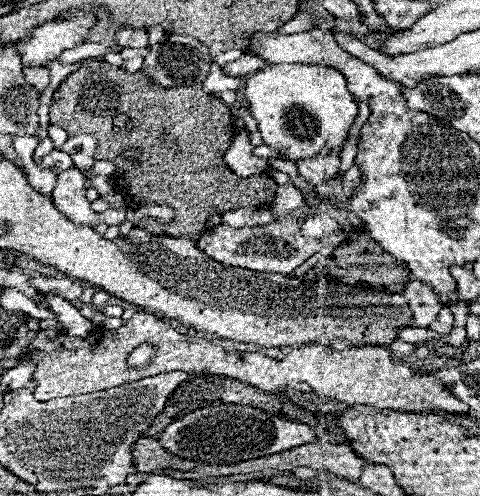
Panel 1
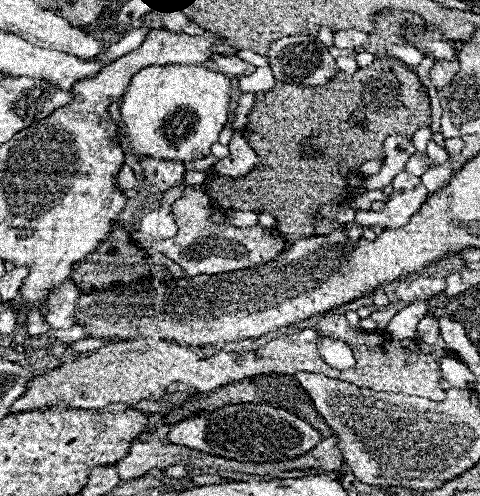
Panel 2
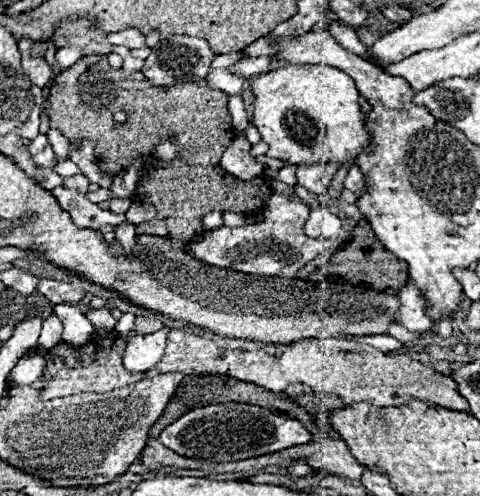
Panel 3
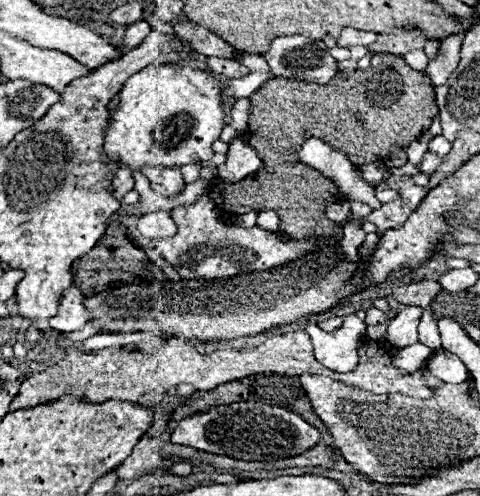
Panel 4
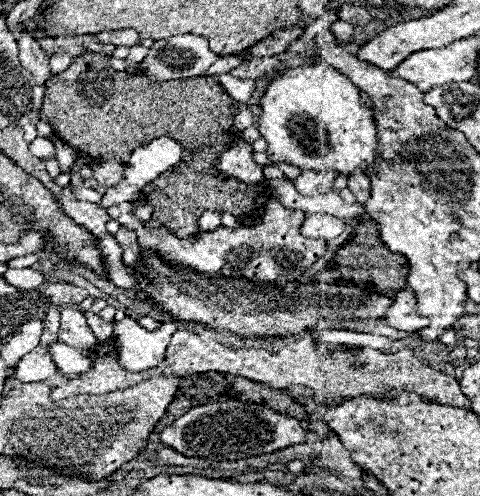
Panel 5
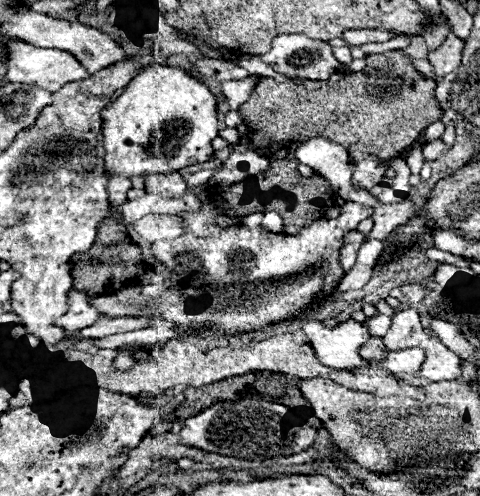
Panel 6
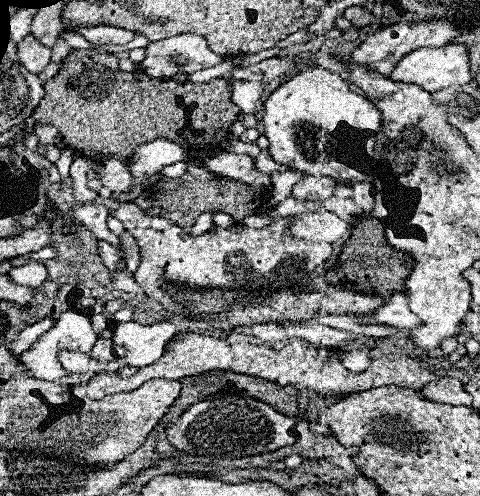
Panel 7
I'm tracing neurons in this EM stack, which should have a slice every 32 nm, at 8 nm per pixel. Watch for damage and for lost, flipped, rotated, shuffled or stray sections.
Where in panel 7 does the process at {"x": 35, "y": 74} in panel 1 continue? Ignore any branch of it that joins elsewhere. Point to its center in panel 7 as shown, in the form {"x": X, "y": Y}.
{"x": 35, "y": 57}

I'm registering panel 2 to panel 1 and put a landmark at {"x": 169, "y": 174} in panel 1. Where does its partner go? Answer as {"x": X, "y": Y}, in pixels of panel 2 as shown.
{"x": 310, "y": 174}

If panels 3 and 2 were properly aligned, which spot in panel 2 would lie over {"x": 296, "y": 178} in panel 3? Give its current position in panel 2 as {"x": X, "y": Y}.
{"x": 183, "y": 178}

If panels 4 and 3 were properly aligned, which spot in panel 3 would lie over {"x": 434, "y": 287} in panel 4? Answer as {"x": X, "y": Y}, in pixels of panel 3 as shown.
{"x": 45, "y": 287}

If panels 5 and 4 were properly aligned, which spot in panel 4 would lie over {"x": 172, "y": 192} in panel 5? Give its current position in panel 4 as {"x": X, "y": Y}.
{"x": 307, "y": 192}

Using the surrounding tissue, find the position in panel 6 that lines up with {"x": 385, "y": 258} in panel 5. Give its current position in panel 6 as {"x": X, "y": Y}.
{"x": 94, "y": 258}

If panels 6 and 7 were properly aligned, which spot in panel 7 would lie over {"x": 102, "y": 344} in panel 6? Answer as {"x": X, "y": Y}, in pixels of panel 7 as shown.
{"x": 377, "y": 344}

